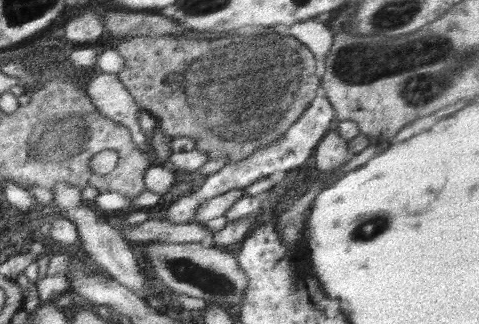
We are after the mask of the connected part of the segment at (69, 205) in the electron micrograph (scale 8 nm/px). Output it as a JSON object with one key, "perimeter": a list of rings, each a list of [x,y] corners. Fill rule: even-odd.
{"perimeter":[[[58,182],[51,186],[51,191],[55,196],[53,212],[58,214],[58,212],[65,211],[66,220],[71,221],[76,226],[85,253],[92,261],[96,262],[97,267],[101,267],[104,274],[128,287],[137,296],[148,297],[151,294],[151,288],[147,284],[145,271],[138,265],[136,247],[127,242],[113,226],[105,223],[103,218],[97,216],[99,211],[91,203],[81,199],[81,188],[78,186],[73,186],[68,182]]]}

